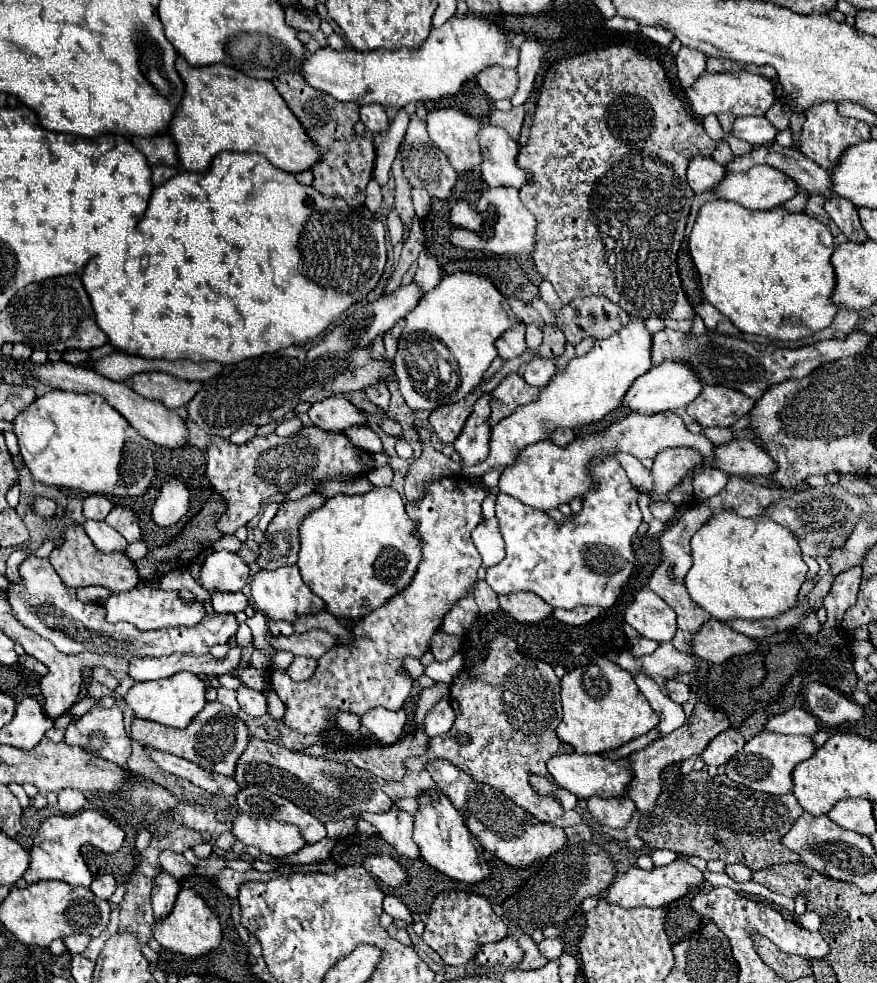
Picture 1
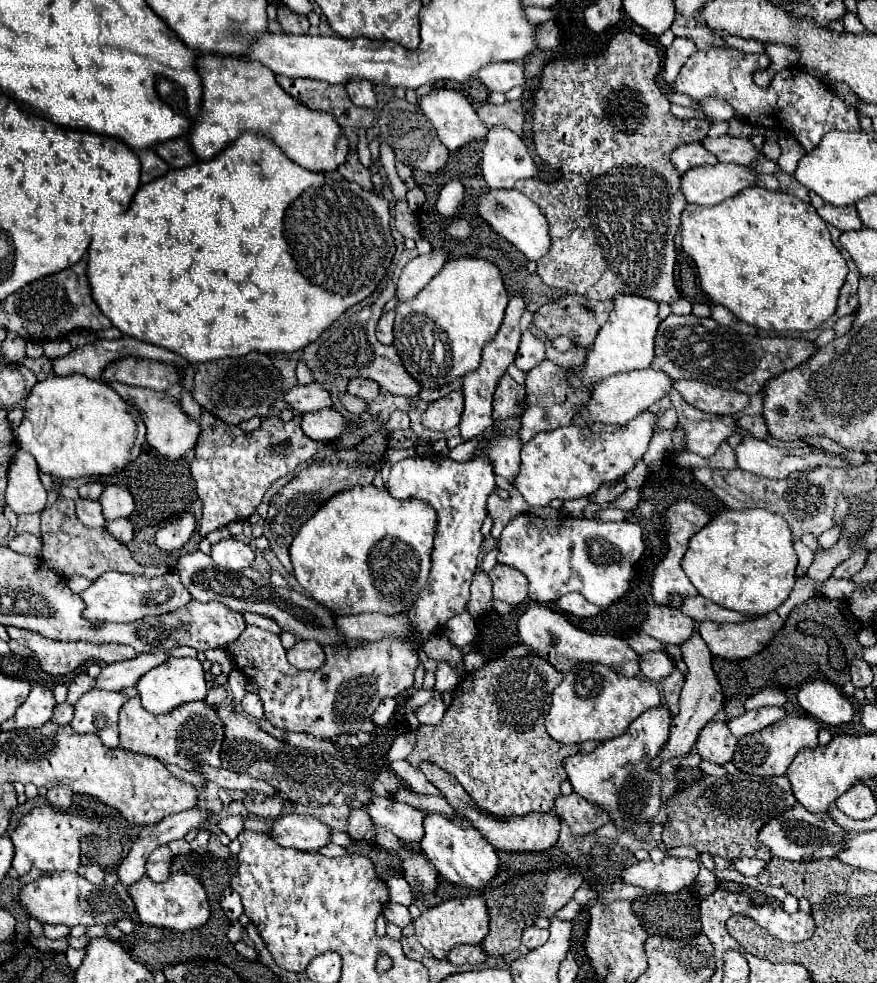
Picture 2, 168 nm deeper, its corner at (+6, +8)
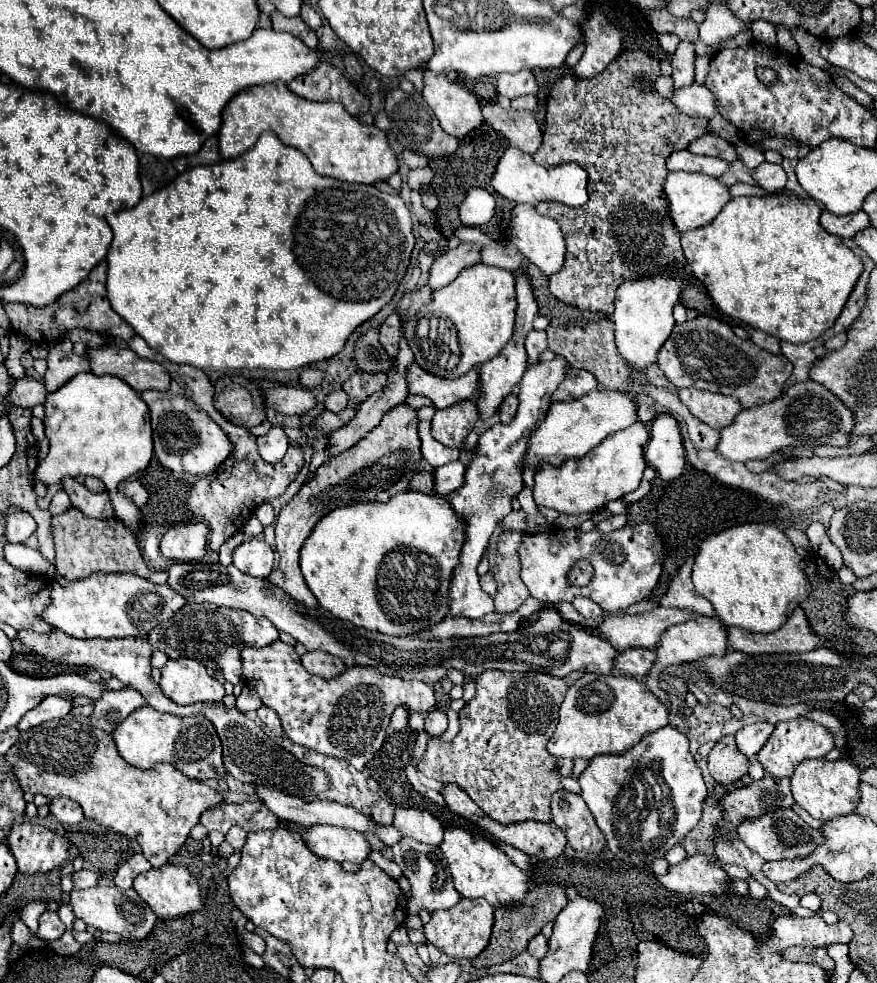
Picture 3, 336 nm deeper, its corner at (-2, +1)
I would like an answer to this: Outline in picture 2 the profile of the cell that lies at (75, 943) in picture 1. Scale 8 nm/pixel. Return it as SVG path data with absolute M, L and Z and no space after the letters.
M44 925L44 935L48 937L48 939L62 939L62 937L66 937L70 933L70 927L68 925Z

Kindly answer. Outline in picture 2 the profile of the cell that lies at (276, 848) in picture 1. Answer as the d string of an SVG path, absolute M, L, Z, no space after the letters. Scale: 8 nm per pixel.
M284 815L272 825L270 835L282 847L300 851L320 851L330 843L330 827L312 815Z

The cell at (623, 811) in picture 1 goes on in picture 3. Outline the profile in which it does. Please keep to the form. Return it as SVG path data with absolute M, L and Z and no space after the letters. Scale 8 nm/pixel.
M558 790L552 796L552 822L566 834L568 844L578 852L600 854L604 848L604 834L596 826L592 812L586 808L582 796Z

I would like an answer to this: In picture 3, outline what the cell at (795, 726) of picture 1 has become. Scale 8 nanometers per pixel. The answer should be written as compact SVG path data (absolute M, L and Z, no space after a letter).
M754 722L754 724L748 724L742 730L738 730L736 744L738 744L740 752L744 752L748 758L756 756L760 752L760 748L766 744L772 730L774 730L774 724L770 724L770 722Z

